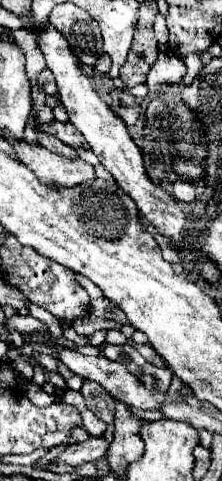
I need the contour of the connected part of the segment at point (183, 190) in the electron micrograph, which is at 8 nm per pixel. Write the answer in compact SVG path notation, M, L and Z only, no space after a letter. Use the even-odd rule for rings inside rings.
M177 180L173 182L173 190L171 190L175 200L181 202L193 202L195 200L195 184L189 180Z

